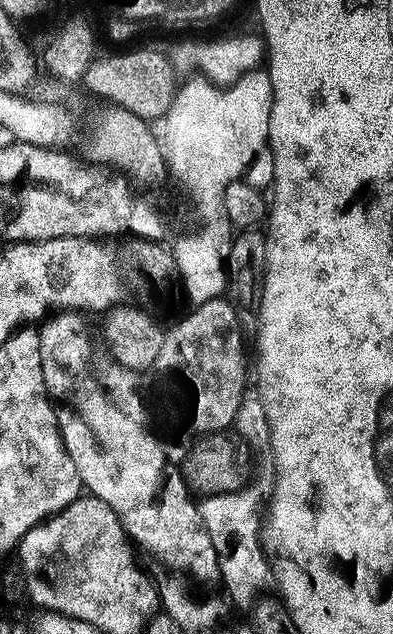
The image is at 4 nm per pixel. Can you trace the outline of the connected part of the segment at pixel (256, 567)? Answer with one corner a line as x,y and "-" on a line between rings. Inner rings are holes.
253,490
234,495
212,496
201,505
207,528
222,562
222,580
230,591
229,599
247,610
263,599
266,583
272,580
272,561
264,543
264,500

